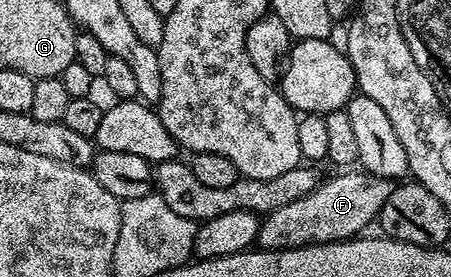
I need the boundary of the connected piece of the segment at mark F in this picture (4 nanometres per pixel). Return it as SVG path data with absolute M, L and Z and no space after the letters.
M348 170L337 174L340 175L319 183L308 196L284 204L283 207L265 215L259 223L257 249L291 250L314 244L344 242L346 237L342 230L351 230L355 236L363 233L363 229L379 217L385 206L387 179L372 176L362 170Z

